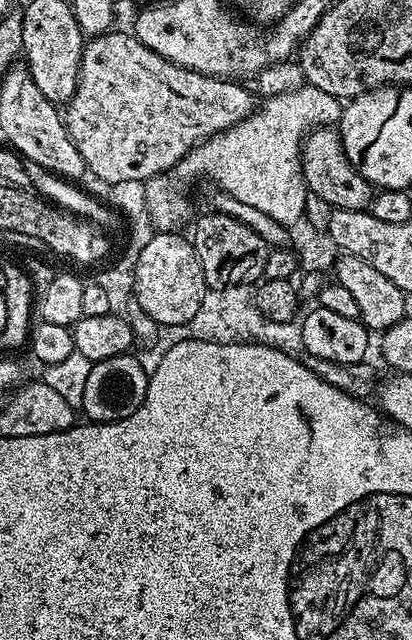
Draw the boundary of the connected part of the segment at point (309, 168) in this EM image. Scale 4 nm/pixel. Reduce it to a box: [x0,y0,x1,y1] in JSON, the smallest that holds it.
[301,126,375,210]

